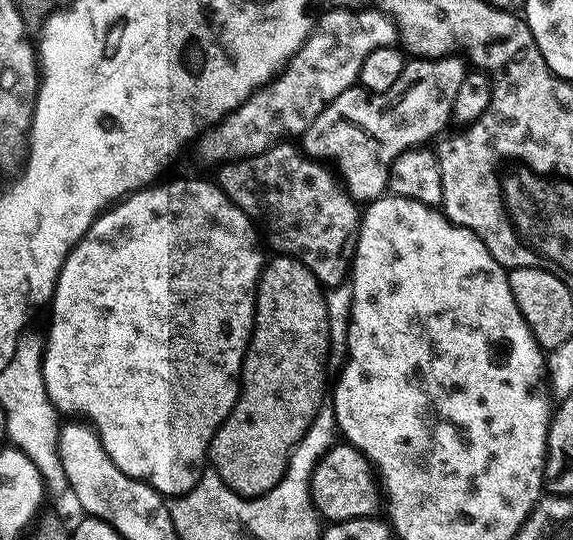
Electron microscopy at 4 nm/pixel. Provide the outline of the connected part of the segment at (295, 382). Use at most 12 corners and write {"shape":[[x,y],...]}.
{"shape":[[299,260],[257,281],[241,395],[209,445],[236,494],[279,484],[322,402],[325,297]]}

